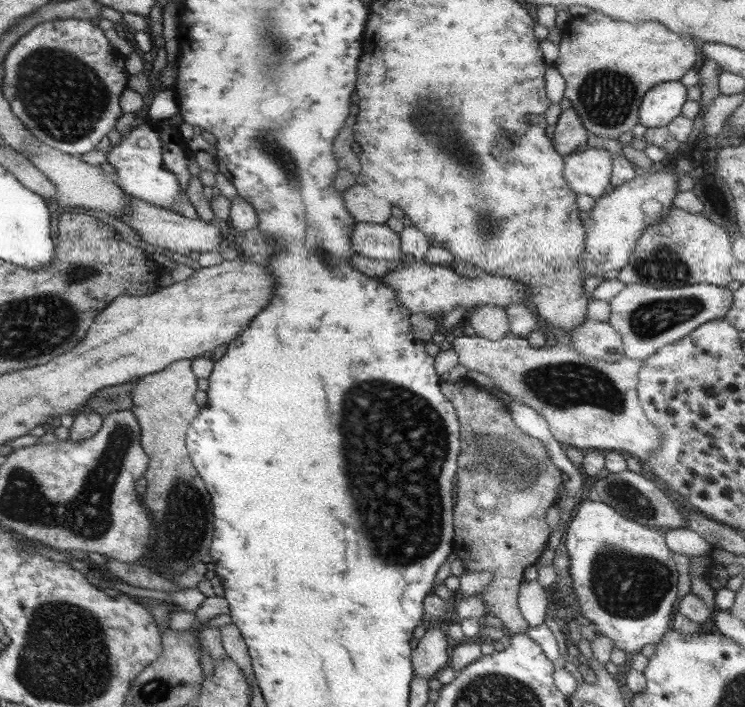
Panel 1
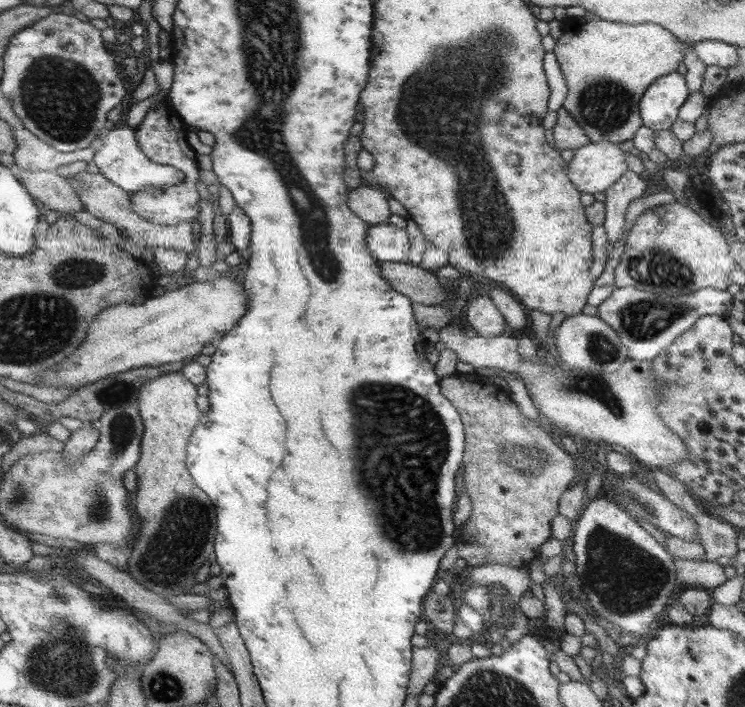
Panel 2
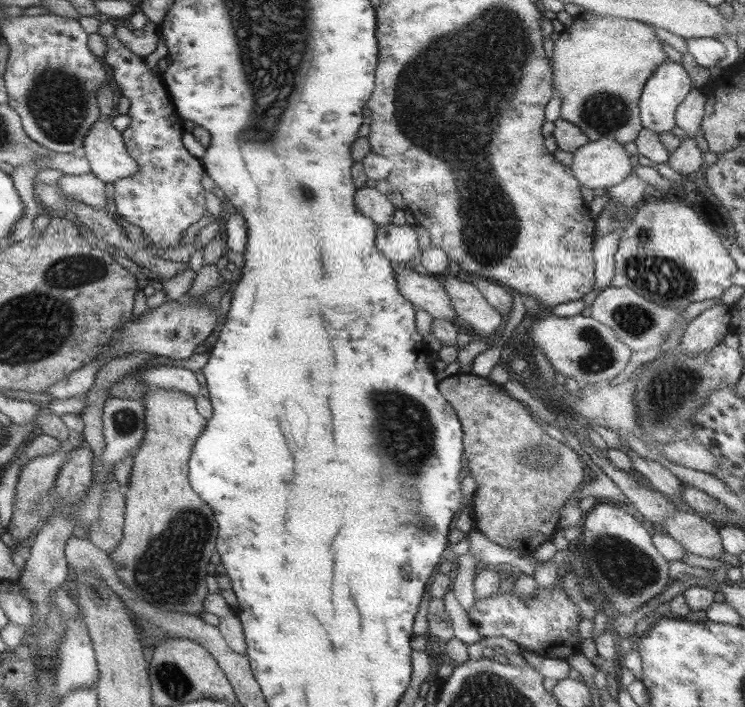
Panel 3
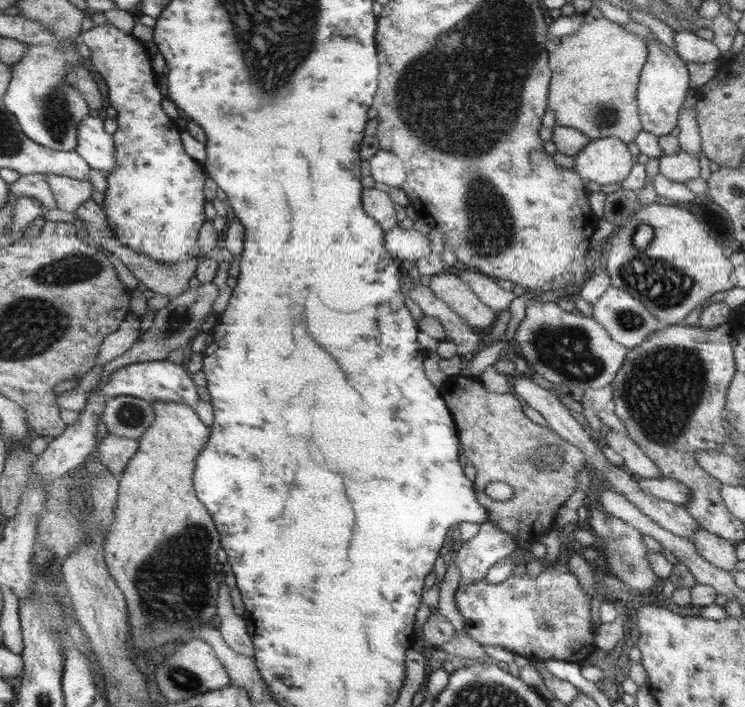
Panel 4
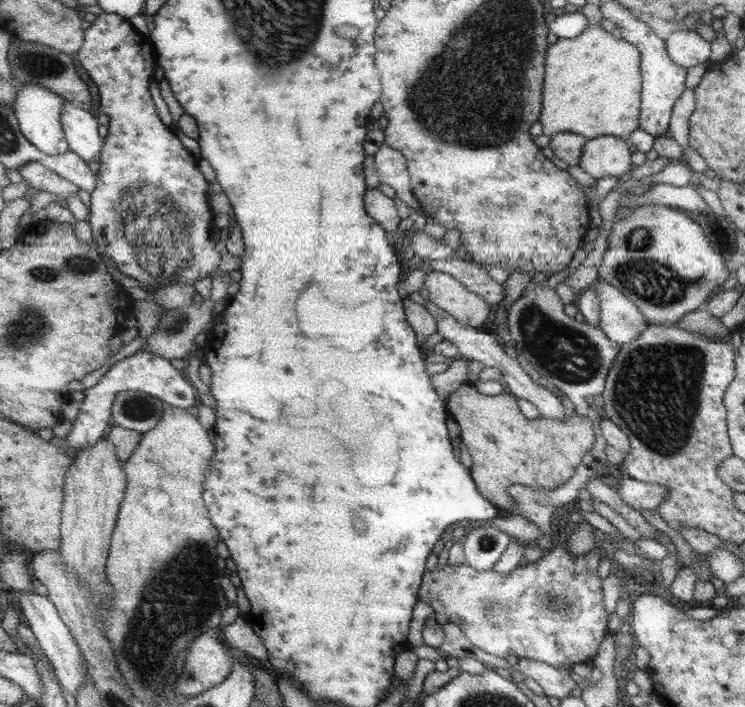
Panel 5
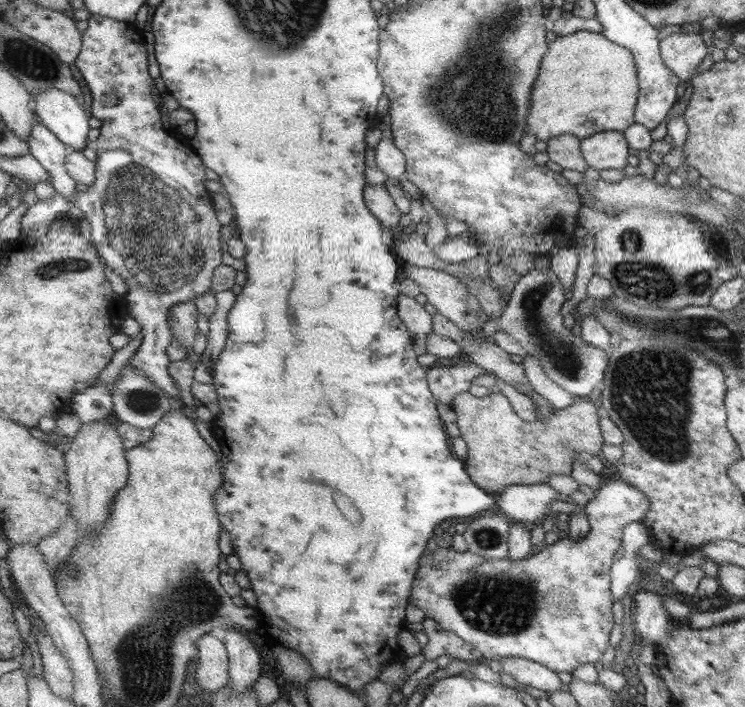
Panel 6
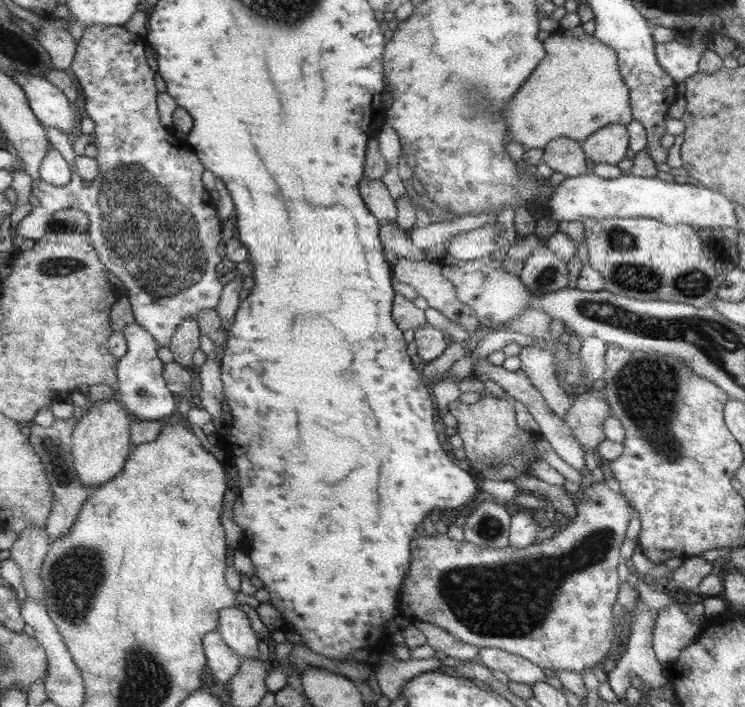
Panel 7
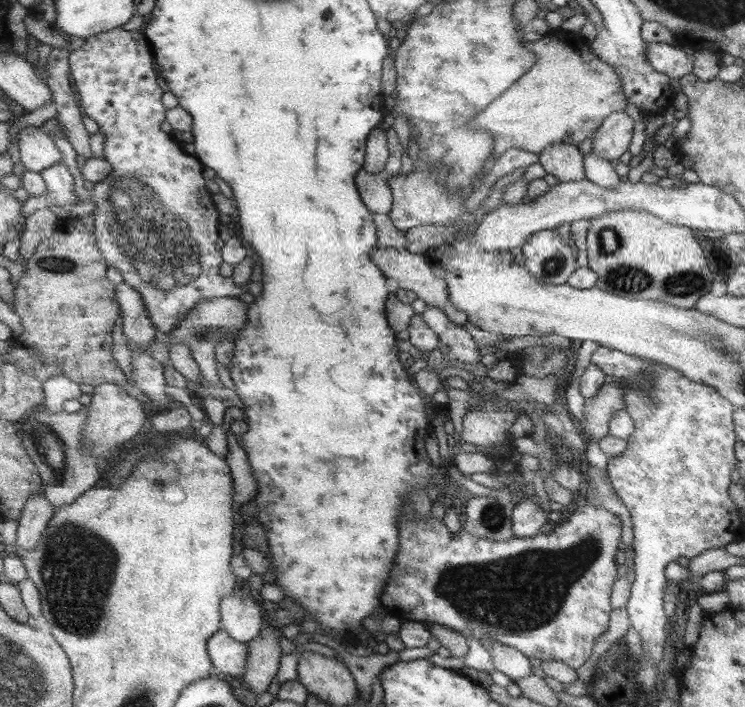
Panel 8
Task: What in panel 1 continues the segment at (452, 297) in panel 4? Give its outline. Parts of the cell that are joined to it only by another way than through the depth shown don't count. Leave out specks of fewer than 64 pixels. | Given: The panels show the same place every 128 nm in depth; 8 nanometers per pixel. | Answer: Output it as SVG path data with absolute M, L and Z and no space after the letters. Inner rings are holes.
M496 304L475 307L470 316L470 324L479 337L485 337L487 340L503 340L512 333L508 314Z

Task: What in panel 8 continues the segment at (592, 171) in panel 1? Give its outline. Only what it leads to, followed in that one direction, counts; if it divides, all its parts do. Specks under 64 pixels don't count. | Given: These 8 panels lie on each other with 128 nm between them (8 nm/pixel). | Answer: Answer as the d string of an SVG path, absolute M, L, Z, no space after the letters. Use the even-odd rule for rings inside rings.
M625 111L615 112L595 132L593 151L614 163L614 158L620 158L628 150L634 130L636 123L630 115Z

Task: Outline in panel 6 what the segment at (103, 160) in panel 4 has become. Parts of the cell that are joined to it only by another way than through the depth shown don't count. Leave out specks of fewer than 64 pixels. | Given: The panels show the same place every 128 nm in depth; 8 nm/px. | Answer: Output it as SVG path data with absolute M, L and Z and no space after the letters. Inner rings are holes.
M51 88L42 91L35 99L37 100L37 116L47 124L52 132L58 135L64 144L68 144L78 151L82 151L86 146L91 146L86 142L88 130L90 130L88 116L86 116L82 104L78 102L78 98L59 88Z

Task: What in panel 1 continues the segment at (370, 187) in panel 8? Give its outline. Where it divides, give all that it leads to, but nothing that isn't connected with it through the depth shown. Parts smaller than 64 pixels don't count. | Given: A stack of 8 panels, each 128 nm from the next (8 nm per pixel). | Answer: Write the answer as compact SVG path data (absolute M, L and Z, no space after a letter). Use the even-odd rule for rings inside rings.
M352 185L343 192L343 196L357 222L386 224L392 217L392 204L384 197L373 195L364 185Z

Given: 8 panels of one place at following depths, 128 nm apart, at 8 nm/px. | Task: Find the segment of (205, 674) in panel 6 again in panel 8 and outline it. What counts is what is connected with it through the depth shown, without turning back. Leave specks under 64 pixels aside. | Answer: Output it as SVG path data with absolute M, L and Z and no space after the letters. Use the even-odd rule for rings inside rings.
M222 629L218 636L210 637L210 656L214 656L216 672L230 676L245 674L249 648L246 643L237 641L229 632Z

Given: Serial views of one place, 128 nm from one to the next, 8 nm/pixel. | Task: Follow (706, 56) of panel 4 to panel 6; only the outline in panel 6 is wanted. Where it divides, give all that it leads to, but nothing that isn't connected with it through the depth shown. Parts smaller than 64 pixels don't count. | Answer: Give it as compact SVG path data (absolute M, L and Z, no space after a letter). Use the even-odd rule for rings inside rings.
M674 33L660 41L661 56L665 64L681 78L688 81L700 66L708 48L699 33Z

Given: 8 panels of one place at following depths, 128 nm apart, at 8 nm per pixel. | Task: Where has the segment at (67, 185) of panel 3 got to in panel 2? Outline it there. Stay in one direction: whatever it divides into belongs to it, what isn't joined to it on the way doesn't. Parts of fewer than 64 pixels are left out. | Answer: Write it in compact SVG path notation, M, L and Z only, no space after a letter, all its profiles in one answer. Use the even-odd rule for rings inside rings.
M82 171L75 176L73 183L82 197L85 210L88 210L92 216L108 222L108 224L114 224L118 229L122 230L124 236L128 236L131 242L139 245L145 244L147 247L163 246L164 248L175 248L186 254L196 251L192 247L194 237L191 221L182 222L176 226L162 226L161 224L150 222L147 218L138 216L131 209L128 193L110 182L100 172L92 174L88 171Z

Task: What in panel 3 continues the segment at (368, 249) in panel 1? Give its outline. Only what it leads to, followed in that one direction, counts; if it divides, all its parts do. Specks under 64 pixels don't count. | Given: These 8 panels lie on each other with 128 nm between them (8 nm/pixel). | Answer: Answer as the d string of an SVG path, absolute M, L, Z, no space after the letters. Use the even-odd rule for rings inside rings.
M408 224L380 226L377 230L377 247L398 266L408 265L409 260L421 256L418 236Z

